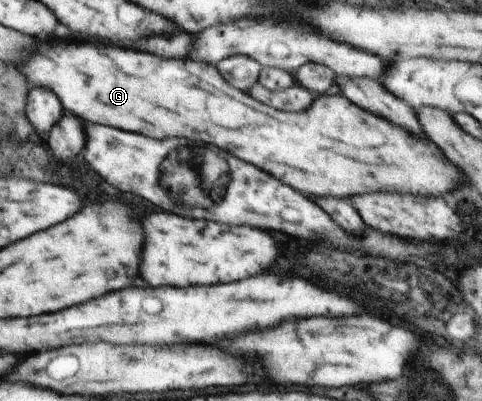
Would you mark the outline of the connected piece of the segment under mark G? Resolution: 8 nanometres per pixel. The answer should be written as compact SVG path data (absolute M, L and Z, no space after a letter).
M40 44L40 48L32 54L32 60L22 68L22 74L34 82L36 86L46 86L50 90L56 92L56 96L60 98L62 106L72 112L72 114L78 114L82 120L86 122L98 122L98 124L106 124L106 126L114 126L114 128L122 128L122 130L128 130L128 132L136 132L136 134L144 134L144 136L152 136L152 138L172 138L172 136L184 136L184 138L190 138L190 140L200 140L200 142L206 142L206 144L216 144L218 148L234 154L236 158L244 160L244 162L250 162L258 168L262 168L264 172L276 176L278 180L290 184L292 188L296 188L298 192L302 192L304 196L338 196L338 198L346 198L346 196L352 196L352 194L364 194L364 192L402 192L402 194L414 194L414 196L436 196L436 198L448 198L456 188L460 188L462 184L466 184L466 176L462 174L462 170L458 170L450 160L446 160L446 156L440 152L440 148L430 142L430 140L424 140L420 136L414 136L410 132L406 132L404 128L398 128L396 124L388 122L388 120L382 120L380 116L372 114L372 112L366 112L362 110L360 106L352 104L348 98L344 96L320 96L314 100L314 104L306 110L306 112L280 112L280 110L274 110L270 106L264 106L260 102L256 102L254 98L250 98L248 94L240 92L238 88L232 88L224 78L222 74L206 64L206 62L194 62L194 60L164 60L164 58L158 58L158 56L150 56L146 52L134 52L134 50L122 50L122 48L116 48L116 46L92 46L92 44Z

